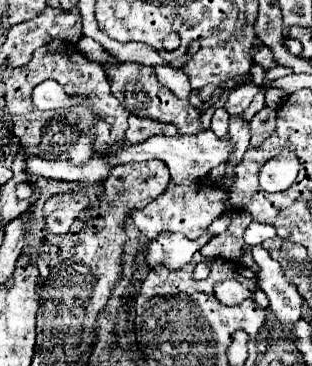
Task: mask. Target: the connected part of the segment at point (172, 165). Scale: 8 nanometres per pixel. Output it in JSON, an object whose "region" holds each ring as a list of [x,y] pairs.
{"region":[[[96,123],[96,145],[98,149],[102,149],[100,155],[108,155],[108,161],[110,165],[124,165],[124,163],[140,163],[140,161],[148,161],[148,159],[160,159],[166,163],[166,167],[170,169],[170,175],[172,175],[172,181],[178,183],[178,185],[190,185],[192,181],[196,179],[202,179],[210,169],[218,167],[220,163],[228,163],[228,159],[232,157],[234,153],[234,143],[230,139],[230,135],[226,137],[218,137],[214,131],[204,131],[204,133],[198,133],[194,137],[188,137],[188,135],[176,135],[176,137],[150,137],[146,139],[144,143],[138,143],[138,145],[130,145],[130,147],[124,147],[120,143],[114,143],[112,147],[106,145],[108,141],[108,125],[106,123]]]}

